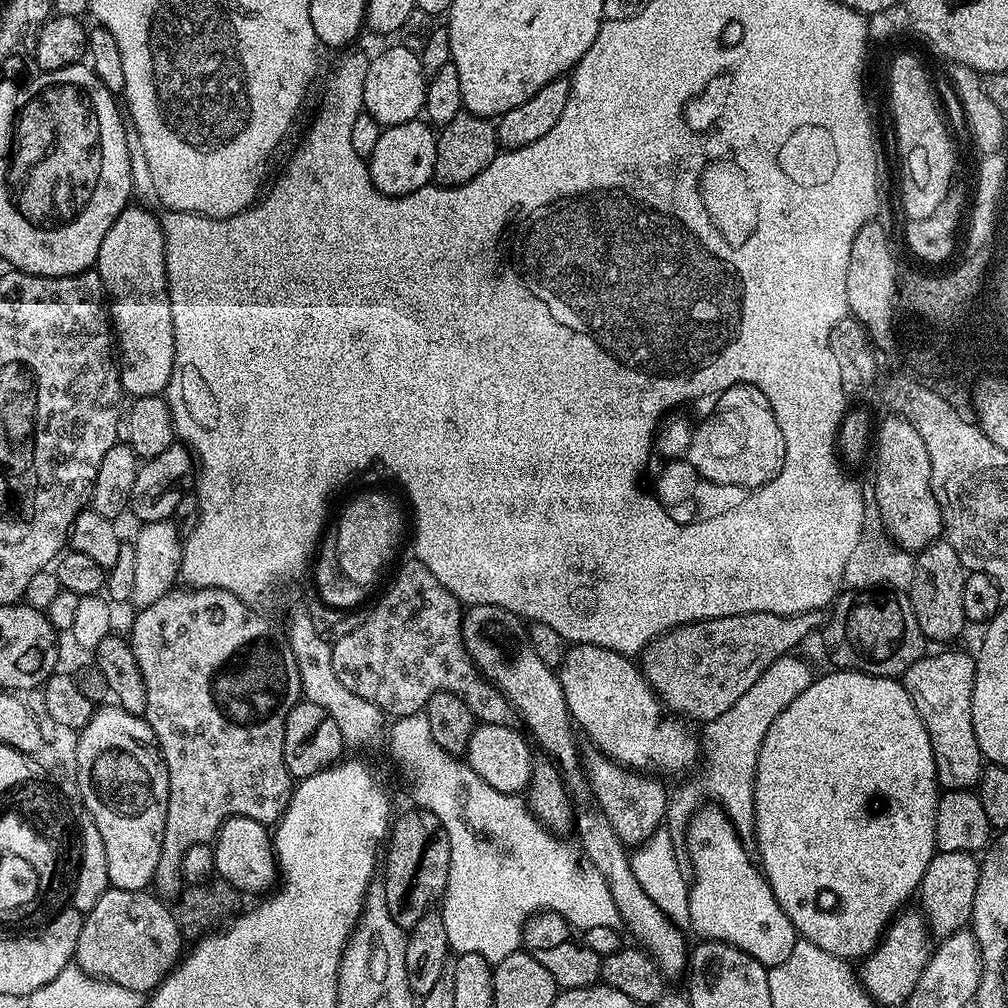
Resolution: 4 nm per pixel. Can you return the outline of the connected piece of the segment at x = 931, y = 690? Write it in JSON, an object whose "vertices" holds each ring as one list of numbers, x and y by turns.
{"vertices":[[940,652,937,656,921,655,920,660,907,668,902,677,906,694,910,694,914,710,918,710,930,734,937,785,950,792,975,789,986,767,986,761,978,746,978,738,974,738,972,729,975,677,975,659,964,652]]}

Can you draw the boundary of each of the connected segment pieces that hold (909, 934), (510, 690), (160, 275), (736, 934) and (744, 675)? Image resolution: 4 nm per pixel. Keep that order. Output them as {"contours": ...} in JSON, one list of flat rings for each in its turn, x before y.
{"contours":[[[901,911,893,919,880,943,877,944,876,951,869,952,867,956,863,957,862,963,859,965,861,968,858,968,860,983,880,1006,884,1006,884,1004,903,1005,904,1001,908,999,908,995,912,993,912,988,915,987,920,972,928,964,930,957,929,925,919,911,916,911,917,913,908,911]],[[474,604,463,613,460,637,466,646,466,654,480,675,488,683,495,684,506,697,513,713,518,720,520,716,525,724,523,727,534,744,536,739,535,747,540,747,548,755,545,757,560,769,569,785,582,784,586,778,581,770,582,756,580,760,580,752,576,749,577,733,562,694,560,677,546,666,546,662,542,662,542,658,538,658,538,654,534,654,534,646,530,646,528,641,525,621,493,604]],[[144,206,138,207,142,208,124,208,122,214,114,218,114,226,110,226,110,230,106,230,106,238,102,238,94,265,94,270,102,278,110,305,110,323,118,345,120,386,123,395,128,398,161,395,168,387,174,366,174,314,170,314,164,231,157,213,147,212]],[[719,806,691,813,687,821,690,868,688,926,697,939,732,944,765,968,782,965,794,950,798,933,774,898,761,869,748,857,745,841]],[[823,611,803,612,797,616,779,616,765,612,751,612,741,616,723,616,713,620,693,620,691,624,681,624,659,636,644,649,640,661,641,671,648,680,648,685,656,691,660,703,669,713,688,720,707,722,726,714,766,669,779,656,787,656,797,651,796,647,811,632,819,633,826,623]]]}

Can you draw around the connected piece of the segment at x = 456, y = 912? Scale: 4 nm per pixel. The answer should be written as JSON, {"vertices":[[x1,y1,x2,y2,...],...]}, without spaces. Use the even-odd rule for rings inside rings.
{"vertices":[[415,712,409,716,393,719,387,736,388,748,392,751,393,758,400,763,401,770,408,775,408,780,412,783,413,798,421,804,419,807,423,809,423,811,434,814,438,818,442,830,446,830,446,834,448,835,450,862,448,863,446,890,442,897,442,903,439,905,438,914,446,926,448,947,453,953,459,954,465,952,466,954,478,954,483,960,488,961,489,965,494,966,498,962,502,962,502,958,506,958,512,952,521,951,522,929,524,925,528,923,529,918,536,915,537,912,557,912,563,920,567,920,569,925,571,925,573,929,577,928,577,930,583,930,590,926,610,926,611,928,616,928,617,925,621,923,618,910,614,906,614,898,610,898,610,890,606,886,606,882,602,878,600,871,585,862,582,859,581,853,577,851,575,847,572,849,571,846,564,841,564,838,545,828,544,825,529,812,527,803,525,803,519,795,494,790,494,786,490,786,490,782,482,782,482,778,478,778,478,774,474,774,474,770,470,770,467,763,461,762,457,757,449,755,446,750,442,750,442,746,438,746,438,742,434,742,434,734,430,734,430,722,425,718,423,712]]}

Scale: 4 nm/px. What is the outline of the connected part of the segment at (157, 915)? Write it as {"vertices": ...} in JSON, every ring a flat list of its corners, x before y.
{"vertices":[[113,887,102,894,94,908,84,913,75,967,101,980,126,986,126,990,145,994,155,990,182,959,182,933,173,909,169,905,167,908,159,895,148,895,147,891,131,892]]}

